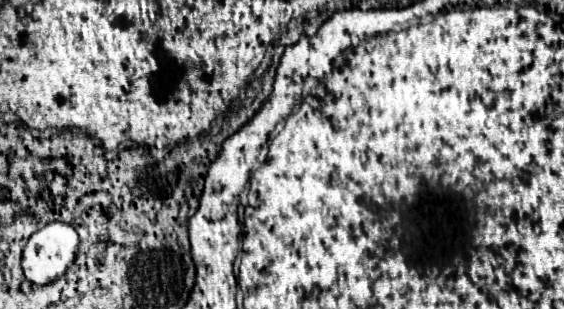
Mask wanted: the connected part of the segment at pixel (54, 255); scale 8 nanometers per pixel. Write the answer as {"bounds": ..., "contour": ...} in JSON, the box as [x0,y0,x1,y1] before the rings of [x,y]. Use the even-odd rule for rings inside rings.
{"bounds":[22,223,78,285],"contour":[[[48,223],[32,233],[22,251],[22,269],[28,281],[46,285],[64,275],[78,249],[78,235],[66,223]]]}

